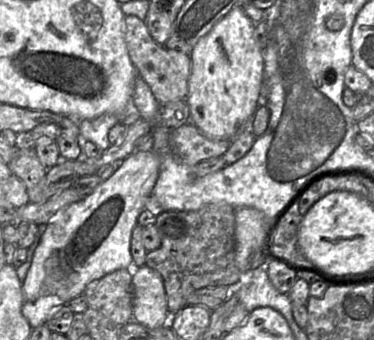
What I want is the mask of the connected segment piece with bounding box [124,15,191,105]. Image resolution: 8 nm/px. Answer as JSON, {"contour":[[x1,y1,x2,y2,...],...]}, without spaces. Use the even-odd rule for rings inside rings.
{"contour":[[125,15,126,44,132,63,138,74,150,87,160,105,186,99,191,72,190,55,169,50,159,45,150,35,143,20,135,15]]}

